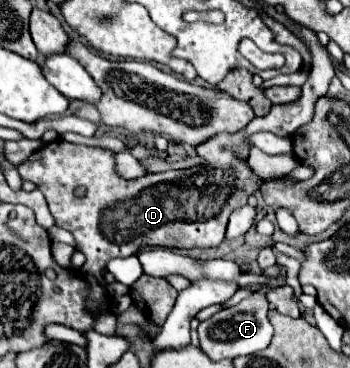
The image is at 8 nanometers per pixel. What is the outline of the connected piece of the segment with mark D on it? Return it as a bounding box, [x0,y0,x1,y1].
[18,26,334,304]

